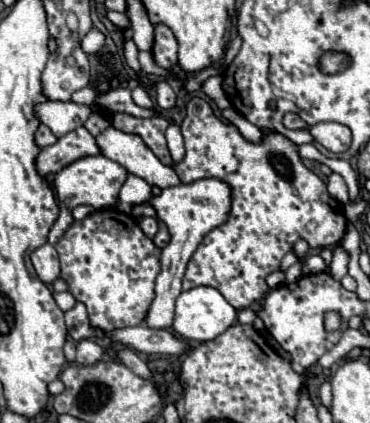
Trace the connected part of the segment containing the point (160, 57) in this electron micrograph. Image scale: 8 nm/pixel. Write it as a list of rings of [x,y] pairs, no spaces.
[[[163,24],[155,26],[153,58],[161,68],[171,68],[177,64],[177,40],[175,40],[171,28],[167,28]]]

